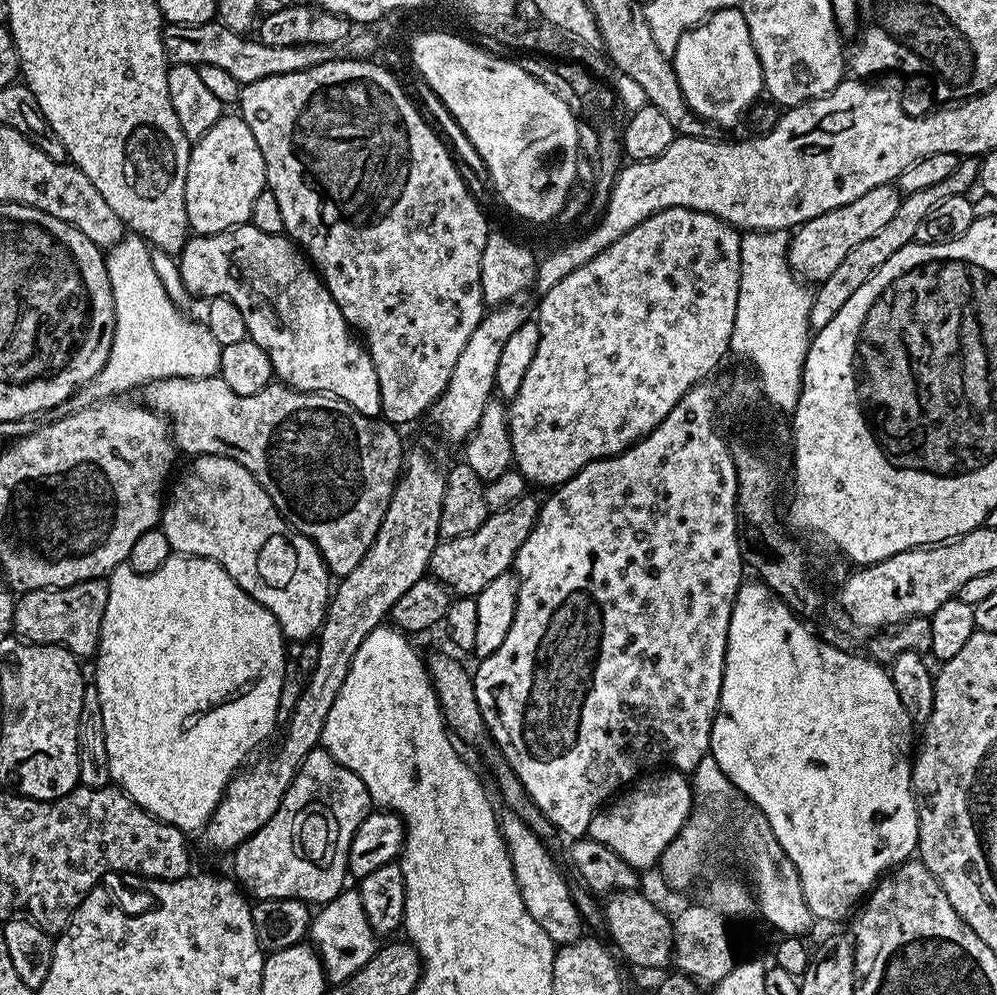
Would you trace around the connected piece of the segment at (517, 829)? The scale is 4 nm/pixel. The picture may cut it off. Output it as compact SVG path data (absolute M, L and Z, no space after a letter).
M509 810L499 813L500 833L504 836L504 843L508 846L508 853L512 862L512 869L522 894L522 902L526 902L526 910L546 934L550 934L552 943L559 946L573 944L585 935L586 925L580 917L578 906L572 897L572 888L566 877L560 873L554 857L548 853L545 841L518 814Z

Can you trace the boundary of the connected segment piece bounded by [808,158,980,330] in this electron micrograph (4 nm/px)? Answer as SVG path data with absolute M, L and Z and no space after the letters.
M961 158L958 162L958 170L954 170L954 174L948 175L943 182L938 182L934 186L926 186L926 190L907 193L901 199L898 210L894 213L894 218L890 218L890 223L887 226L882 226L882 230L878 230L878 234L866 238L866 242L854 246L854 250L850 250L850 254L846 254L845 260L835 268L834 274L830 274L830 278L819 281L812 297L812 305L808 315L809 329L824 328L826 322L830 322L834 318L834 314L838 314L838 310L842 310L842 306L846 306L850 294L854 294L854 290L858 290L858 286L862 286L862 282L871 278L882 266L882 262L886 262L886 258L891 258L892 255L898 254L898 250L913 243L916 239L918 226L922 226L922 218L926 218L926 214L930 214L930 210L934 210L934 206L946 202L946 198L968 196L971 193L972 184L974 188L979 179L980 160Z

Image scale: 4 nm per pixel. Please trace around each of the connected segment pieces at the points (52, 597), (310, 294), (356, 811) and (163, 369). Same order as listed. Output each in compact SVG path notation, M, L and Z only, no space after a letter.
M107 579L87 580L78 582L69 588L40 588L36 592L25 592L15 601L12 610L12 632L21 641L34 644L60 644L69 648L77 658L95 657L96 648L100 645L100 631L106 614L108 601Z
M251 222L213 236L193 235L184 244L183 252L179 253L178 263L182 282L193 297L225 296L238 306L238 310L242 310L248 339L269 355L277 381L298 392L337 396L367 416L381 415L378 374L374 374L374 362L367 347L359 339L352 340L350 326L344 320L342 310L338 310L330 290L320 279L319 272L287 235L262 234L262 230L255 228Z
M322 746L306 754L302 766L296 771L292 784L286 790L274 818L262 826L246 842L234 849L236 856L235 879L256 900L266 898L298 898L307 900L309 905L323 906L334 899L338 893L345 891L344 879L349 879L348 851L352 845L358 826L368 816L370 801L368 791L350 770L346 770Z
M125 235L116 247L107 249L104 265L114 298L114 342L99 374L72 397L73 409L88 408L101 400L119 397L127 388L143 386L149 380L206 378L220 370L220 344L202 322L183 316L181 309L166 294L166 286L154 274L152 253L141 236Z

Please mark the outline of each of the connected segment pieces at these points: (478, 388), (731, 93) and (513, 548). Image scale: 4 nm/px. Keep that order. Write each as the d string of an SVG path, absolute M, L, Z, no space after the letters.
M509 302L485 311L474 334L470 334L470 342L466 342L466 350L458 354L458 362L454 362L454 374L450 378L447 390L436 399L430 409L430 417L432 416L434 423L440 424L445 438L450 443L459 445L467 441L478 426L482 410L486 410L494 396L498 358L502 358L506 342L513 340L519 333L516 331L523 326L525 316L526 310L520 302Z
M723 8L689 28L678 38L678 46L670 59L690 110L709 125L734 127L751 113L764 92L762 66L750 38L750 26L746 26L740 8Z
M525 494L509 508L488 515L486 522L482 522L482 526L474 530L474 534L441 540L428 563L431 575L439 580L449 593L457 597L474 598L483 588L490 586L490 582L494 582L498 574L509 571L515 565L516 551L522 546L522 542L526 542L530 530L536 524L540 506L539 499L535 500L531 494Z

